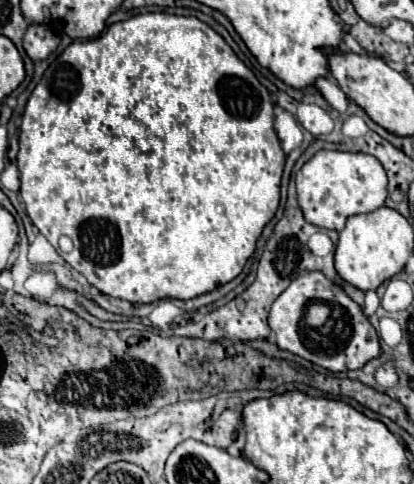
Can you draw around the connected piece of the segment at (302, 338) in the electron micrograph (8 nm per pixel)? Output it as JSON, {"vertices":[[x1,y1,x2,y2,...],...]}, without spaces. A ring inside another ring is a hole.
{"vertices":[[310,271,308,275,296,277,272,303,268,323,276,333,276,345,280,349,334,373,360,369,382,353,380,337,360,305,354,303,344,289,326,279,322,271]]}

